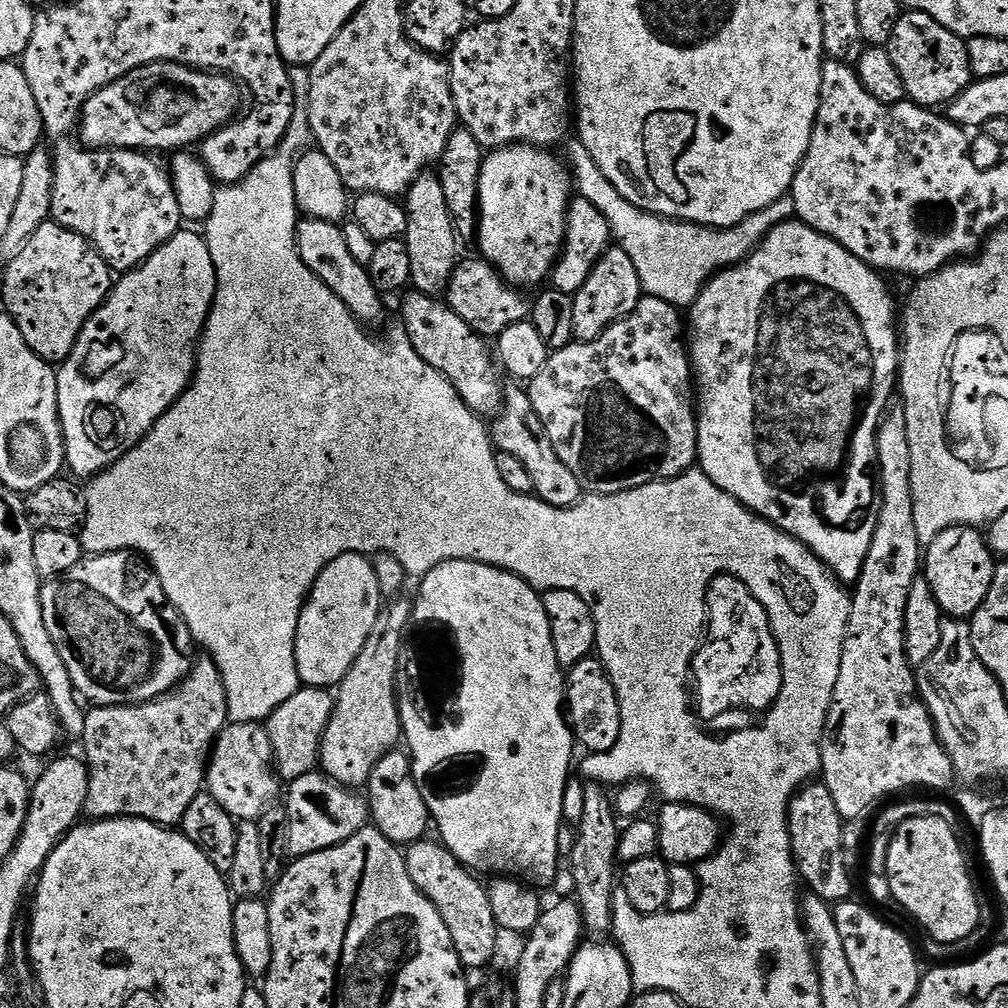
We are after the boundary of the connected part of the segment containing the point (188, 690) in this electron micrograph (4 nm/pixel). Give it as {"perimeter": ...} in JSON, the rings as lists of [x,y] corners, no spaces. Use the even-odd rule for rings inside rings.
{"perimeter":[[[197,659],[183,684],[148,704],[92,706],[84,717],[83,755],[90,769],[84,816],[93,820],[149,820],[151,824],[176,826],[186,814],[186,806],[201,795],[206,784],[206,757],[216,737],[229,723],[228,695],[215,659]]]}

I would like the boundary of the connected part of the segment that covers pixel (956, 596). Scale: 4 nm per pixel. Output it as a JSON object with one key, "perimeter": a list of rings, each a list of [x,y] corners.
{"perimeter":[[[957,526],[942,530],[926,545],[926,551],[922,556],[923,579],[930,582],[930,590],[934,590],[934,598],[940,611],[948,618],[971,618],[975,614],[990,590],[997,567],[997,557],[988,547],[985,533],[976,526]]]}

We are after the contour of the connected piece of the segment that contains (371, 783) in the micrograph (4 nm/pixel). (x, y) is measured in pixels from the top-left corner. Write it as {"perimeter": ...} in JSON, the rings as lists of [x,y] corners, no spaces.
{"perimeter":[[[407,751],[387,752],[377,762],[366,785],[366,799],[370,805],[371,823],[391,844],[411,846],[425,839],[427,832],[424,831],[428,826],[430,828],[430,815],[412,777],[412,762]]]}

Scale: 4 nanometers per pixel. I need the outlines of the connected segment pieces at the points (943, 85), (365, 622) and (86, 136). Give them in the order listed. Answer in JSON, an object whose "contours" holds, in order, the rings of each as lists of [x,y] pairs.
{"contours":[[[[908,10],[900,15],[892,31],[892,41],[886,47],[890,58],[894,58],[894,66],[898,66],[898,75],[902,78],[902,86],[906,86],[907,99],[911,103],[920,105],[921,108],[936,110],[941,106],[951,104],[952,99],[958,94],[962,94],[962,90],[966,90],[974,79],[965,37],[954,35],[925,12]]],[[[351,552],[334,558],[312,584],[296,631],[296,669],[301,685],[335,689],[346,678],[356,656],[366,646],[382,607],[378,578],[367,555]]],[[[159,60],[146,66],[138,66],[122,78],[102,86],[84,103],[78,121],[78,140],[83,147],[93,150],[131,148],[149,154],[156,154],[159,148],[164,152],[169,151],[168,153],[173,150],[188,150],[193,147],[191,144],[196,144],[207,136],[208,139],[215,137],[218,129],[237,119],[241,111],[240,92],[242,93],[241,85],[222,72],[192,68],[189,64],[178,64],[174,60]]]]}

